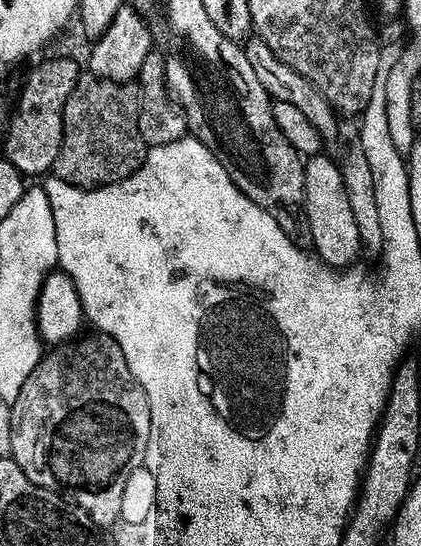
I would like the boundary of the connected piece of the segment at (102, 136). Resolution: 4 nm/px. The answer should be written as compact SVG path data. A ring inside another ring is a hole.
M93 76L84 80L84 90L73 90L64 104L64 137L60 139L60 154L54 163L55 177L72 186L95 188L122 182L136 173L146 150L140 138L139 104L140 94L135 85L104 81Z

